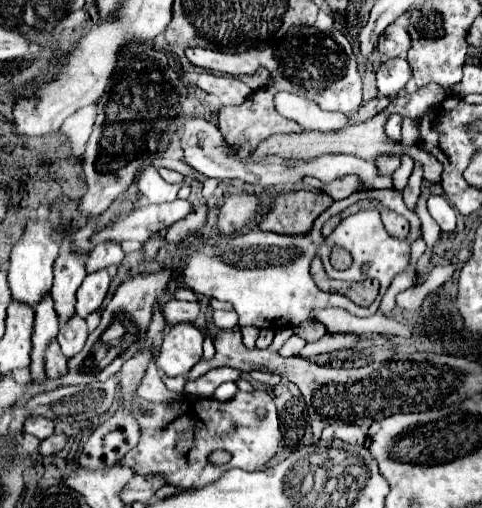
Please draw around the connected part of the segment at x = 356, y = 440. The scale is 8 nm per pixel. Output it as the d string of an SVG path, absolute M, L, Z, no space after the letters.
M341 424L335 428L335 438L343 440L349 446L361 446L365 442L365 432L359 426L347 426Z

